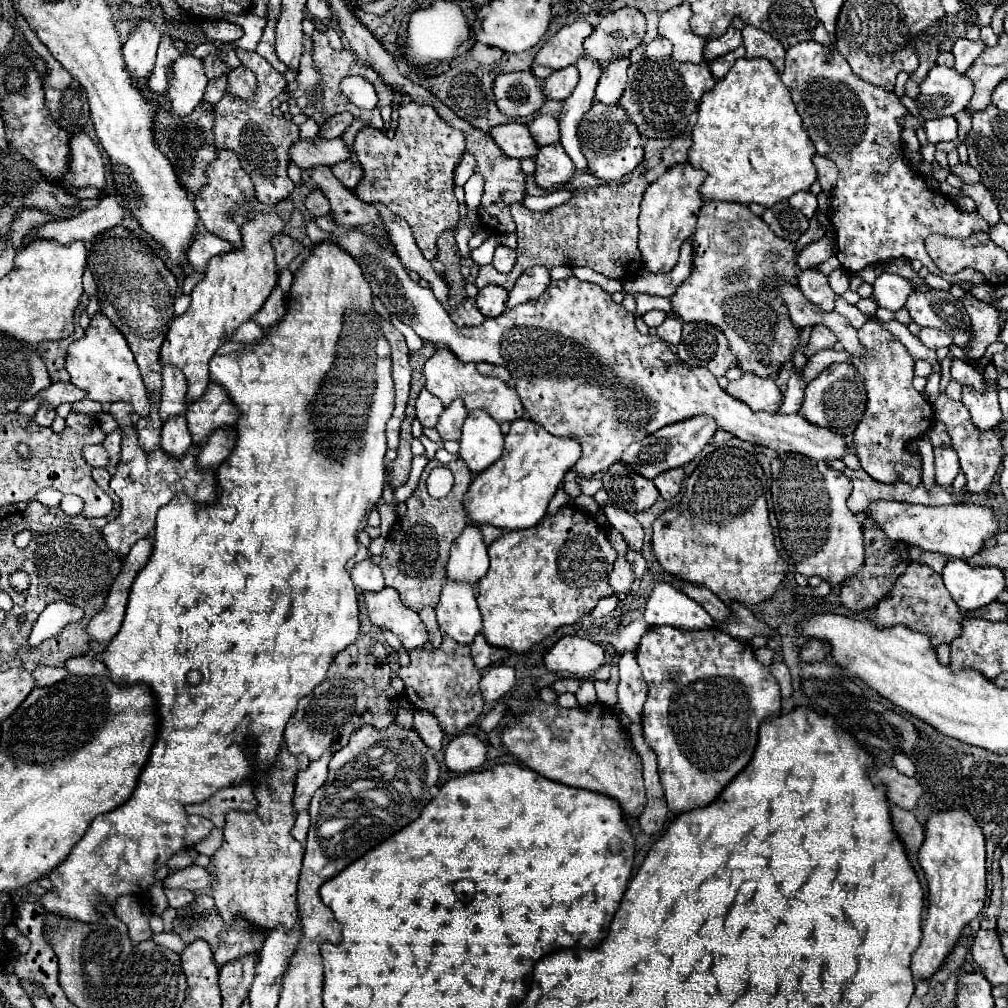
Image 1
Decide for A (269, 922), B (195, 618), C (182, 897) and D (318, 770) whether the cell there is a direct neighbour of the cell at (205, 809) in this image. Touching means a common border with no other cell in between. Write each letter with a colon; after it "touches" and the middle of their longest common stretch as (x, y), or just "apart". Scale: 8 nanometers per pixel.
A: touches (244, 811)
B: touches (199, 803)
C: apart
D: apart

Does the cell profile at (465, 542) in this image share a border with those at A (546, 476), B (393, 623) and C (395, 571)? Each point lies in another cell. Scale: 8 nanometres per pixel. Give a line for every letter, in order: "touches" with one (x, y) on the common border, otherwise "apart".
A: touches (475, 524)
B: apart
C: touches (449, 549)

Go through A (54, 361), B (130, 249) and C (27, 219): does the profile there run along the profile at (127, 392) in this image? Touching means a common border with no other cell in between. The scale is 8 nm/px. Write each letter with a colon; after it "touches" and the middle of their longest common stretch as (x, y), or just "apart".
A: touches (66, 355)
B: touches (134, 361)
C: apart

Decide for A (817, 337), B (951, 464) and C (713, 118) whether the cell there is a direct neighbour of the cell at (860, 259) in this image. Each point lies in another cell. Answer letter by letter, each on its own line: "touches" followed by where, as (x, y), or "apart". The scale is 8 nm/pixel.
A: apart
B: apart
C: touches (798, 112)

